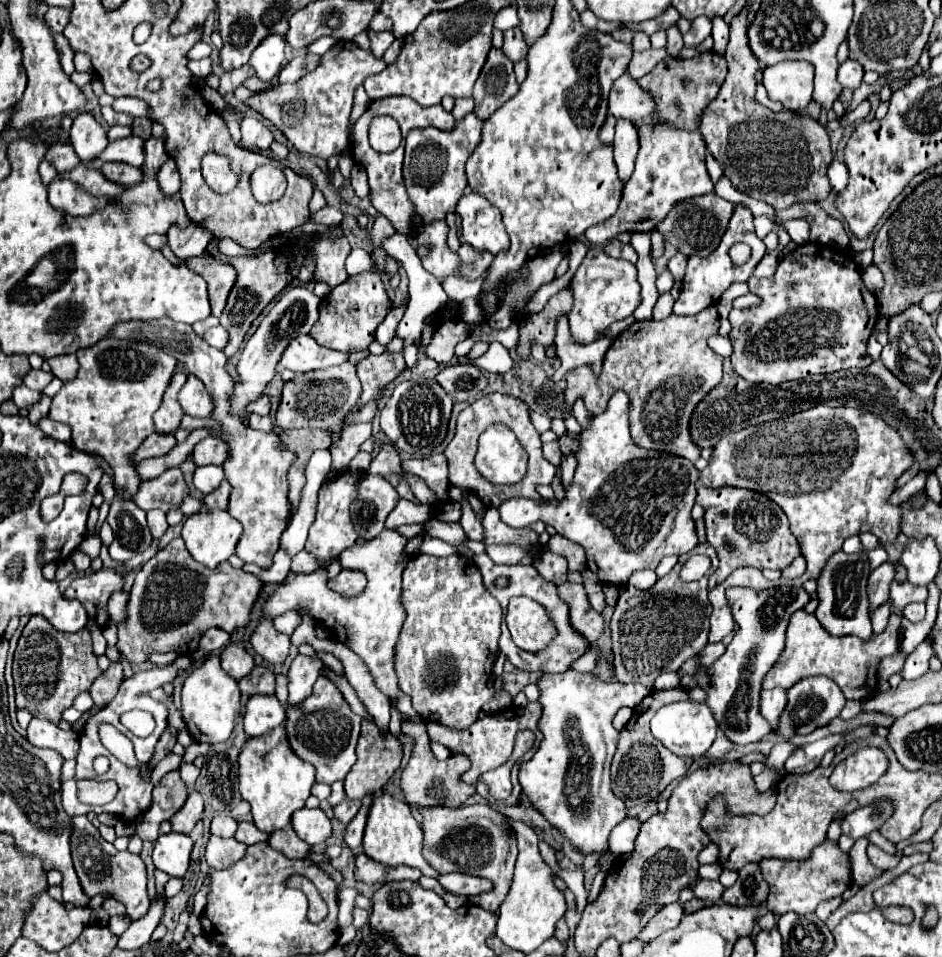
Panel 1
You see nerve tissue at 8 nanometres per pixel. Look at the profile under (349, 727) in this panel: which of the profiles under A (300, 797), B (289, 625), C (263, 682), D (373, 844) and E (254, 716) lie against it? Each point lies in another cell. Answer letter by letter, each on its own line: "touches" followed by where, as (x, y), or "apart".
A: touches (297, 755)
B: apart
C: apart
D: apart
E: touches (285, 715)

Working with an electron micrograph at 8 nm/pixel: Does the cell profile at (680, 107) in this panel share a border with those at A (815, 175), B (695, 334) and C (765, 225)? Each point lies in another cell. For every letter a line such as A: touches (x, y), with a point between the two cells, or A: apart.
A: touches (717, 91)
B: apart
C: apart

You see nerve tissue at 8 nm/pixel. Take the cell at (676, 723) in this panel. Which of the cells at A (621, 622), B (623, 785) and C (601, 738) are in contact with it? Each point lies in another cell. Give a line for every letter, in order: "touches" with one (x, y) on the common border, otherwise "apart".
A: apart
B: touches (661, 742)
C: apart

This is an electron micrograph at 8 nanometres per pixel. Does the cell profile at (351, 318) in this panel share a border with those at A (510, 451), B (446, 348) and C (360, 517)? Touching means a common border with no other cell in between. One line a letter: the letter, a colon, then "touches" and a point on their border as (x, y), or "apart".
A: apart
B: apart
C: apart

